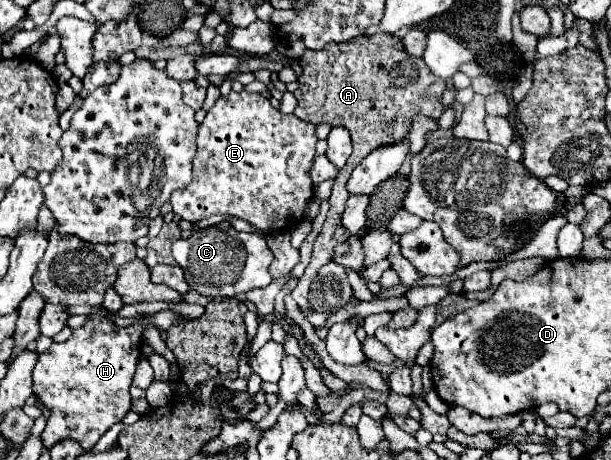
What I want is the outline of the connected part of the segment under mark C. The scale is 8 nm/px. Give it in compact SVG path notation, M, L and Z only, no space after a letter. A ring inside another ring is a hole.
M209 226L201 232L193 232L189 238L175 240L173 258L183 268L187 284L209 298L233 298L253 288L265 288L271 282L269 264L273 254L261 232L237 232L233 228L219 230Z

